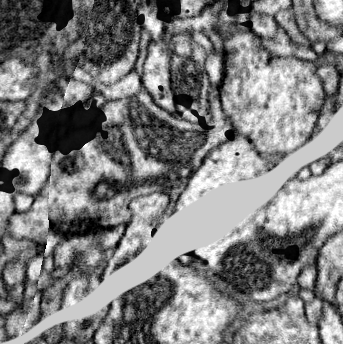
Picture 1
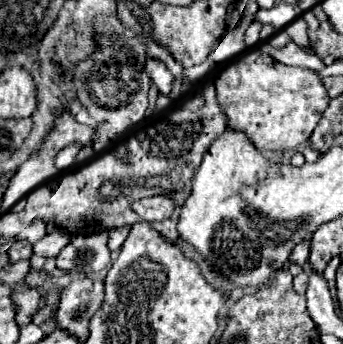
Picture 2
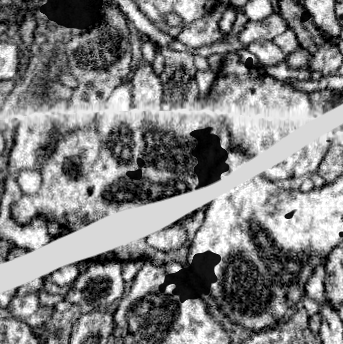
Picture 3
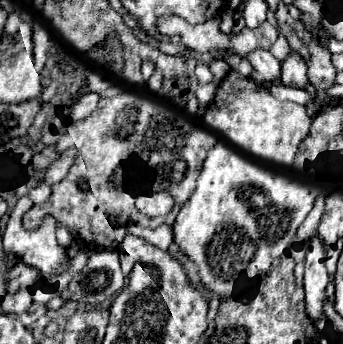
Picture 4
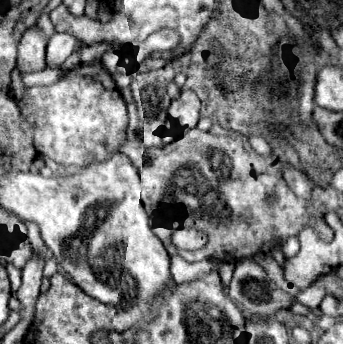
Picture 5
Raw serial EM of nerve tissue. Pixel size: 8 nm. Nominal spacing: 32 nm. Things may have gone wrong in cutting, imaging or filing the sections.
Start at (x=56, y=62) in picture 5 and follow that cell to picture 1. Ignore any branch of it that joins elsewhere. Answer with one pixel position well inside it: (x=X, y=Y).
(x=265, y=27)

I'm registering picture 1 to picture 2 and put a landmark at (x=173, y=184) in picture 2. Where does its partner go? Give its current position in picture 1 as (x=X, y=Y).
(x=169, y=181)

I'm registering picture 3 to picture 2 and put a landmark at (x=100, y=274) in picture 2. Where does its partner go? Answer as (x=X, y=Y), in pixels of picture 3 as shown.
(x=111, y=304)

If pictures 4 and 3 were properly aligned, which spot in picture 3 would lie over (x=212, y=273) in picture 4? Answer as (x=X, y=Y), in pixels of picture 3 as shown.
(x=228, y=310)

